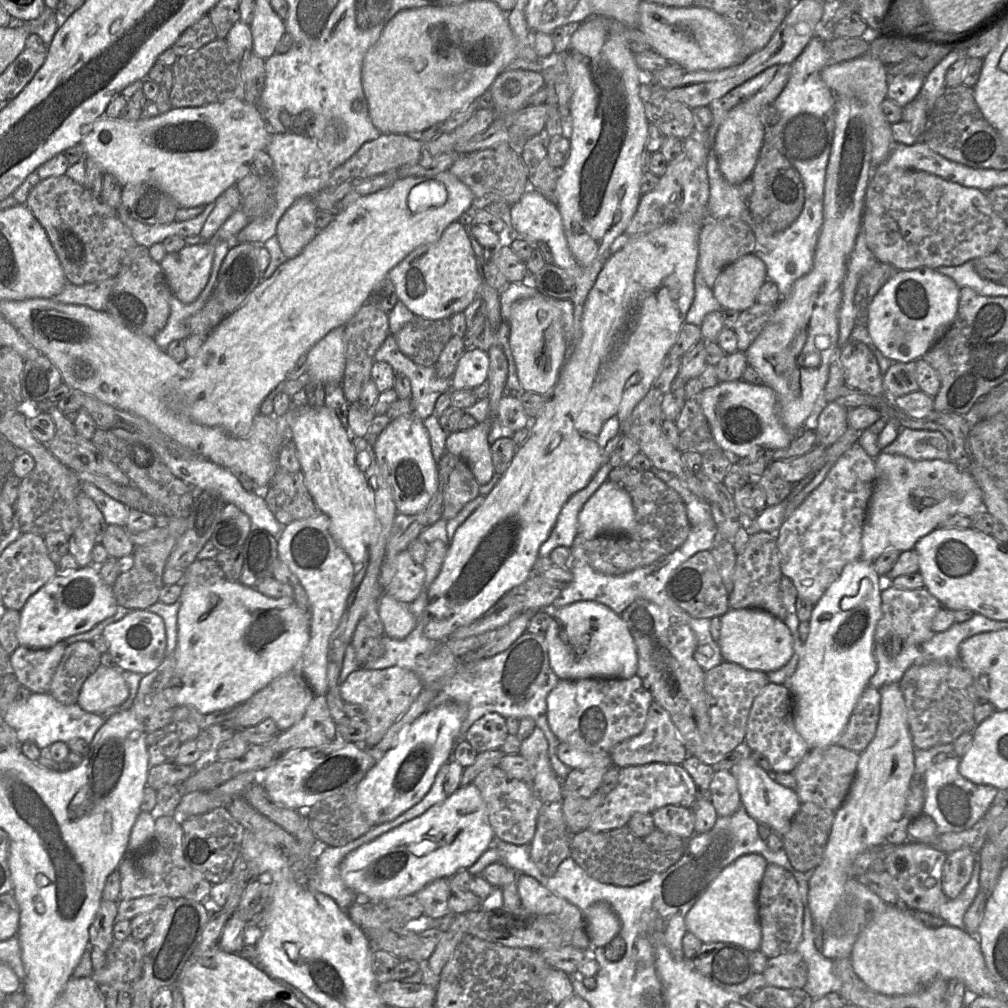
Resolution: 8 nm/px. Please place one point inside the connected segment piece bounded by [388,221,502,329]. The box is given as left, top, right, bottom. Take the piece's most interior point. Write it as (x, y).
(437, 280)

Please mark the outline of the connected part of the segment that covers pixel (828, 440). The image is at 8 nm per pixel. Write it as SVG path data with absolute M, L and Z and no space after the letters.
M834 401L826 403L819 414L816 414L817 445L828 448L846 431L848 409Z

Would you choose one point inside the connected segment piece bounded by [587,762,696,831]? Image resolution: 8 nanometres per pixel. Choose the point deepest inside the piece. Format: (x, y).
(643, 788)

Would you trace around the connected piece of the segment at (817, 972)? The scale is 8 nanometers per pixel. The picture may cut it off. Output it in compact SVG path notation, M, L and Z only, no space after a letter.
M803 908L803 934L797 951L805 961L808 972L807 982L803 988L815 1000L826 997L830 992L840 992L841 982L833 973L833 960L825 958L815 947L810 908Z

